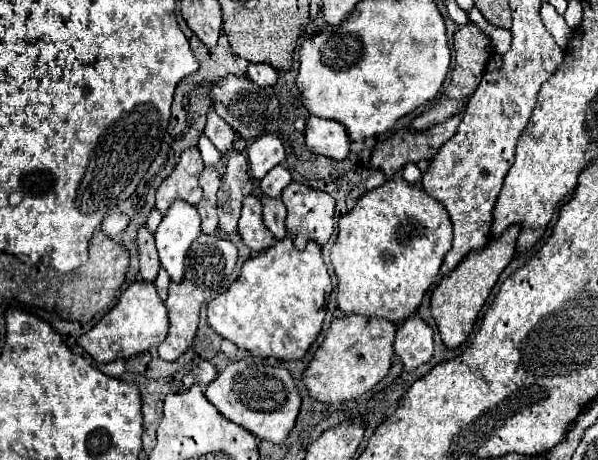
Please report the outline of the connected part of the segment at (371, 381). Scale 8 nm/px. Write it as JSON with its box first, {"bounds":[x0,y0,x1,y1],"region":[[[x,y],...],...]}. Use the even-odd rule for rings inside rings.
{"bounds":[303,315,395,405],"region":[[[361,315],[337,317],[325,331],[325,339],[303,371],[303,385],[309,395],[327,405],[353,401],[371,391],[389,371],[393,357],[395,325],[385,319],[365,319]]]}

